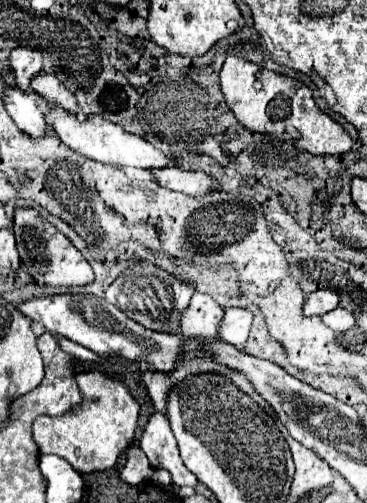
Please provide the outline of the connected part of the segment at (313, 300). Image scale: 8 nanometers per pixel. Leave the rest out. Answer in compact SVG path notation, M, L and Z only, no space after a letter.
M316 290L304 304L306 316L322 316L340 306L340 294L336 290Z

